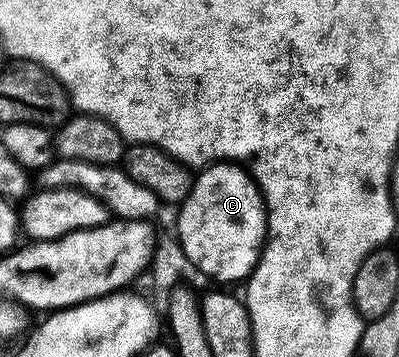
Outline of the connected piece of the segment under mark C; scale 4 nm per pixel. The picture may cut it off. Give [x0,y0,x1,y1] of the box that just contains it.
[175,161,267,284]

